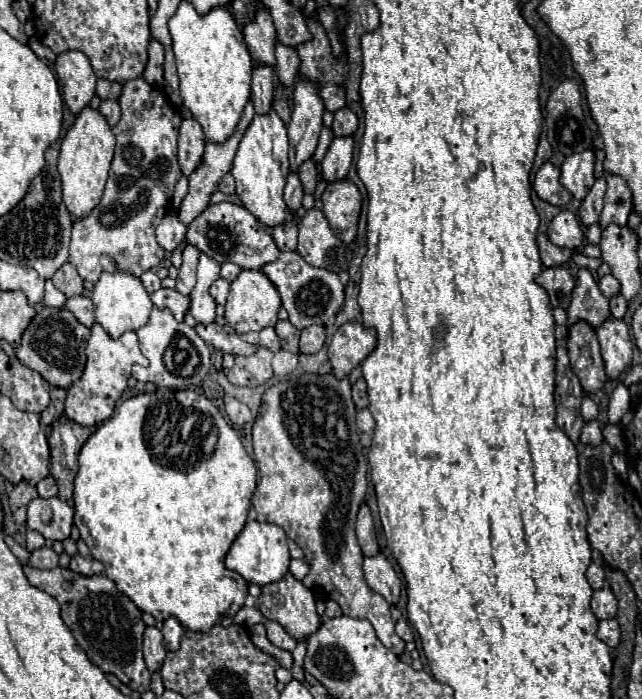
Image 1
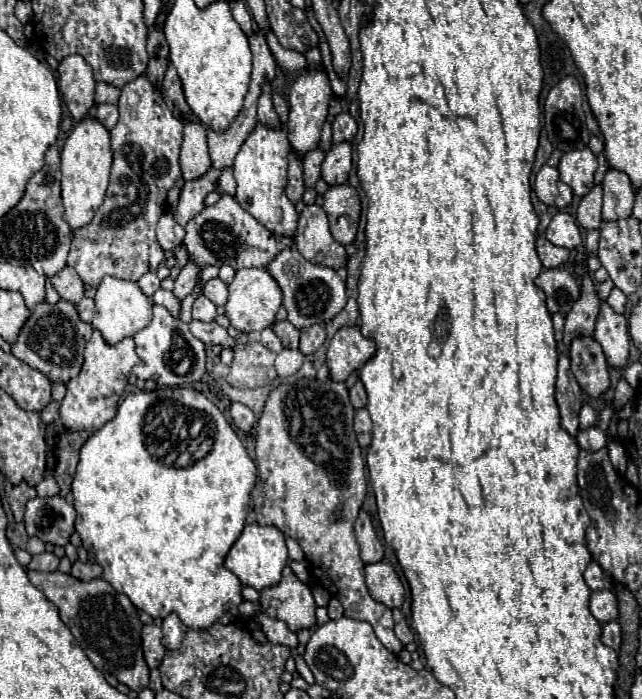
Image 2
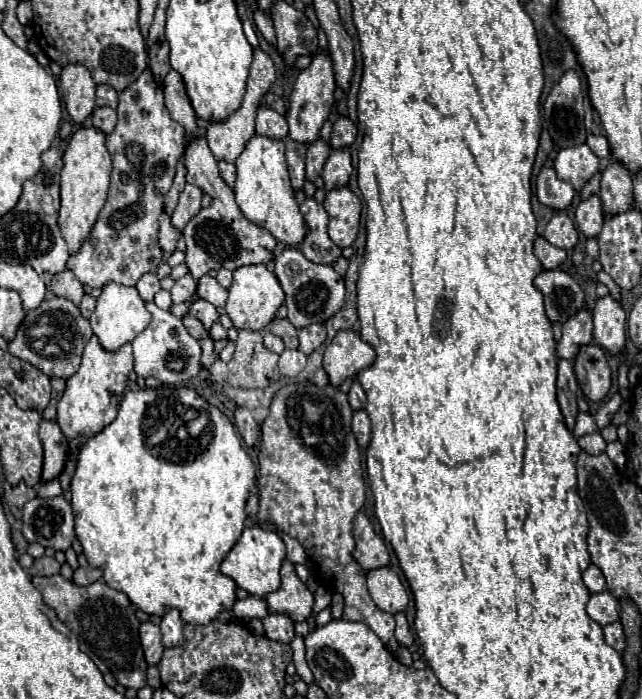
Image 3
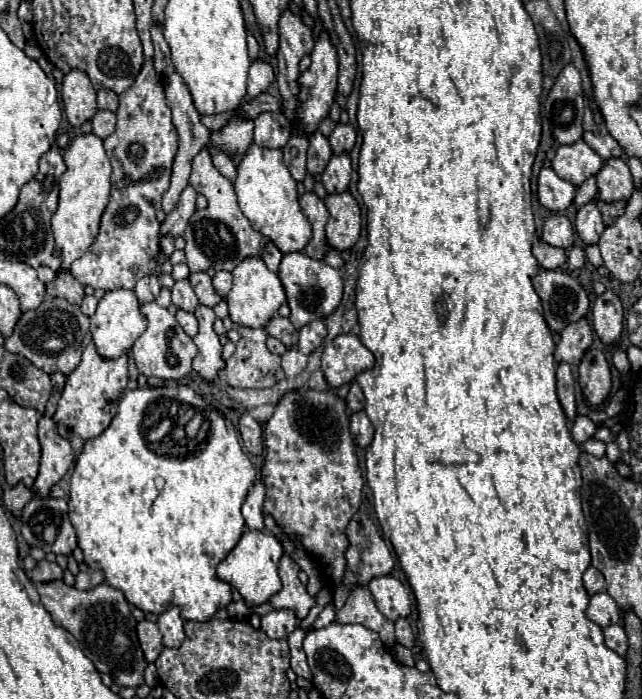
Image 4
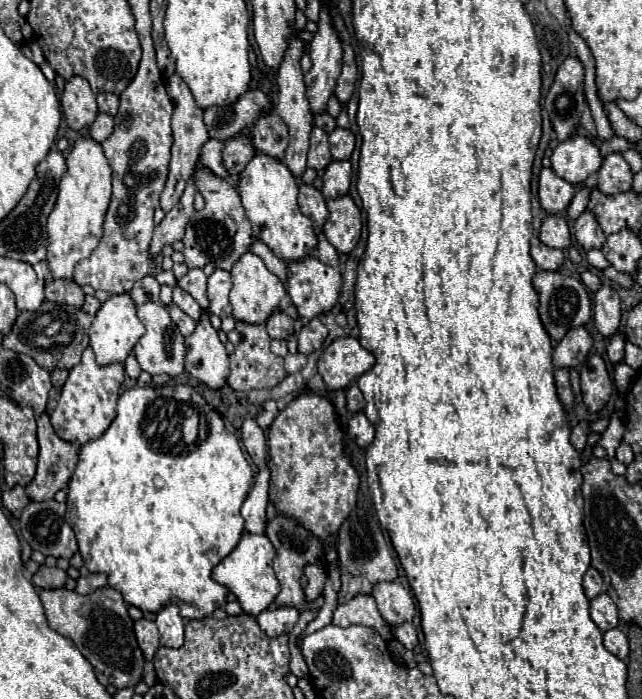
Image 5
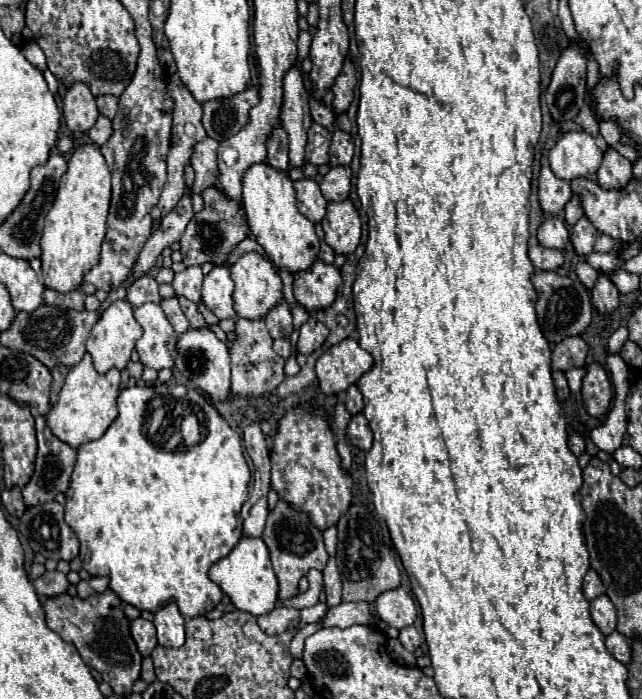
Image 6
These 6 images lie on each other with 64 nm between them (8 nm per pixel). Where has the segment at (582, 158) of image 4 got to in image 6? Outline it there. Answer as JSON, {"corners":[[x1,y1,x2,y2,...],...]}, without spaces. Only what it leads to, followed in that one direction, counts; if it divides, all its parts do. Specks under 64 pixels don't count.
{"corners":[[564,132,556,146,550,150,548,160,556,178,590,178,596,174,602,162,602,150,596,146,596,140,588,132]]}

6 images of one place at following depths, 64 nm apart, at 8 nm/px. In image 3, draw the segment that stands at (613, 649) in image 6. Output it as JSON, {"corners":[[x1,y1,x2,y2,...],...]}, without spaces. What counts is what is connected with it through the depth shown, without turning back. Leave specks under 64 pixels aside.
{"corners":[[616,622,616,624,604,626,604,640,606,640,606,644,612,646,616,652,622,652,624,646,626,646,626,638,624,638,624,632,622,632,622,624]]}

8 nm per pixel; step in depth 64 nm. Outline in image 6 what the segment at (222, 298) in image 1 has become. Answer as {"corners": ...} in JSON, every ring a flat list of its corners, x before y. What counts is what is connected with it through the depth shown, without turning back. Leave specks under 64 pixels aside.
{"corners":[[192,266,186,268,182,272,178,272,172,280,172,288,176,296,184,296,190,302,200,302,200,288,202,288,202,270,200,266]]}

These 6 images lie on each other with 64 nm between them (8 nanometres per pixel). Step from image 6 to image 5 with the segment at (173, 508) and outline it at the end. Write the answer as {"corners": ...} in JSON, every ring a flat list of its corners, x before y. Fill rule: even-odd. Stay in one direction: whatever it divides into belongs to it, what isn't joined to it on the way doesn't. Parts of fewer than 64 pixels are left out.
{"corners":[[134,386,130,390,126,390,120,398,118,398,118,416,114,418,114,422,110,424,110,428,96,440,90,440,88,444,84,444,80,448,80,460,78,466,70,478,70,486,68,486,68,498,66,498,66,512,68,512,68,524,72,524,72,530,76,532,78,544,80,544,80,554,84,558,84,566,92,572,92,574,106,574,108,576,108,586,116,588,122,596,126,604,132,604,140,610,146,612,158,612,162,606,176,602,180,608,180,616,184,618,204,618,208,614,212,614,224,600,228,590,224,586,220,586,218,582,214,582,210,578,212,568,226,558,234,546,238,544,238,540,242,538,244,532,244,520,240,516,240,506,248,496,250,484,252,484,252,468,248,464,248,460,244,458,244,452,240,448,240,440,236,436,236,430,230,426,224,426,222,416,210,408,208,404,198,396,198,392,194,392,190,386],[186,414,208,414,208,436,202,442,196,442,192,446,186,446,182,440,182,432,180,432,180,422,184,420]]}

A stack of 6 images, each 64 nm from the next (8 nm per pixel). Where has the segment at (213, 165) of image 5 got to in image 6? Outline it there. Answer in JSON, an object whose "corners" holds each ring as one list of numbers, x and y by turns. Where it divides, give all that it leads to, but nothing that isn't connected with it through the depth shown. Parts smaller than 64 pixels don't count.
{"corners":[[210,137,205,138,196,144,191,156,191,166,196,170,196,180,192,188,186,188,186,196,202,194,204,188,214,186,218,178,217,151,219,142]]}

